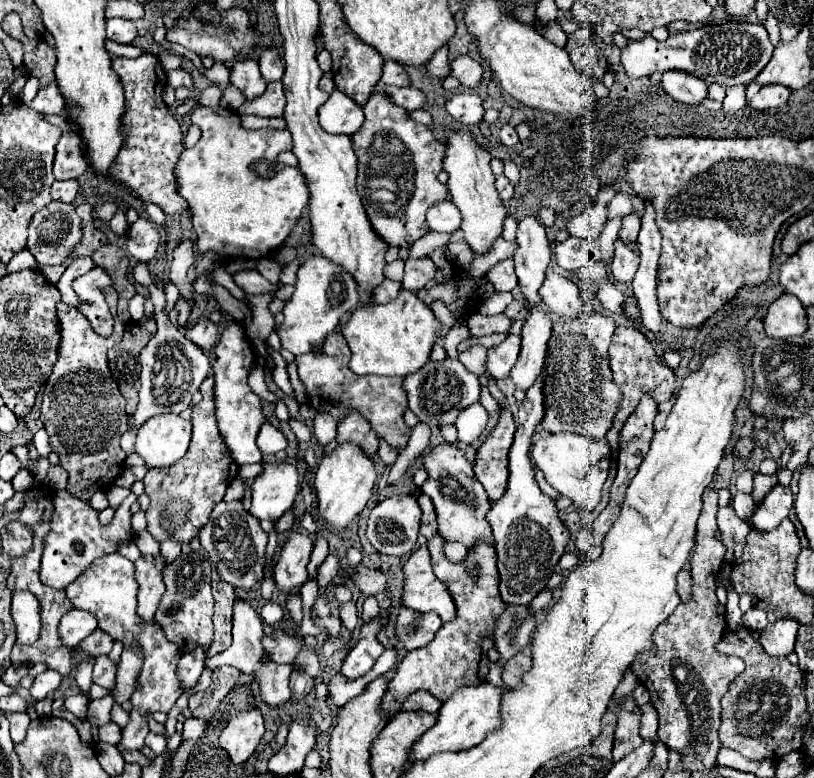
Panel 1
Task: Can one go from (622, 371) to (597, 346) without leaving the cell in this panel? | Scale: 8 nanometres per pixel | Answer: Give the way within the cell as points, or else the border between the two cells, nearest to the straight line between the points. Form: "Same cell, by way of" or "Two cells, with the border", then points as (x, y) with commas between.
Two cells, with the border (606, 438), (607, 432), (611, 429), (615, 412), (622, 400), (622, 392), (613, 382), (612, 372), (608, 363), (608, 349), (616, 327)

